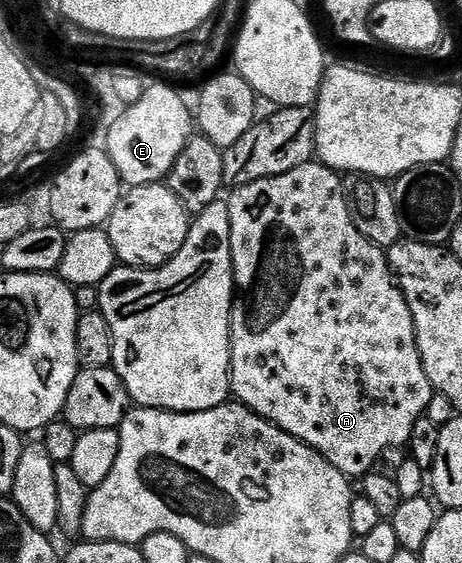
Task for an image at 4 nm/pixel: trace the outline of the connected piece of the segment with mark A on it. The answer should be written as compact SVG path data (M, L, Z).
M310 162L299 166L295 170L287 170L287 174L279 174L271 178L263 178L259 182L251 182L244 184L243 187L236 189L232 193L233 197L228 197L229 205L229 221L231 222L231 254L233 255L233 282L235 285L235 299L233 302L233 314L229 326L229 371L231 373L231 392L240 403L244 404L250 412L256 416L261 416L264 420L268 420L270 424L275 424L287 434L291 434L299 442L303 442L307 446L311 446L323 458L327 458L327 462L331 462L331 466L335 466L335 470L339 470L344 476L350 478L364 478L374 471L373 463L384 454L388 448L404 449L408 445L411 438L411 432L415 427L415 422L424 417L427 406L431 402L431 398L435 395L431 382L427 378L427 374L423 370L423 362L419 354L419 346L417 345L417 335L415 334L415 322L411 318L411 310L407 306L405 296L401 293L401 288L393 275L392 268L389 267L389 257L382 249L373 244L363 233L355 226L355 222L349 213L349 207L345 201L345 186L342 177L334 172L332 168L320 162Z

